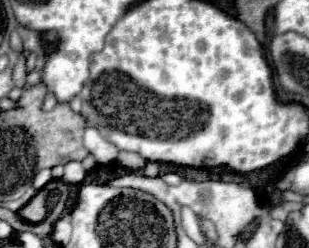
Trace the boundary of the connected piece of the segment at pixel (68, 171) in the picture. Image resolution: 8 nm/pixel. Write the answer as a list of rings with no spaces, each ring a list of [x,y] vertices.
[[[70,161],[64,165],[64,175],[62,175],[62,181],[68,183],[68,185],[80,185],[86,177],[86,171],[82,167],[80,161]]]

